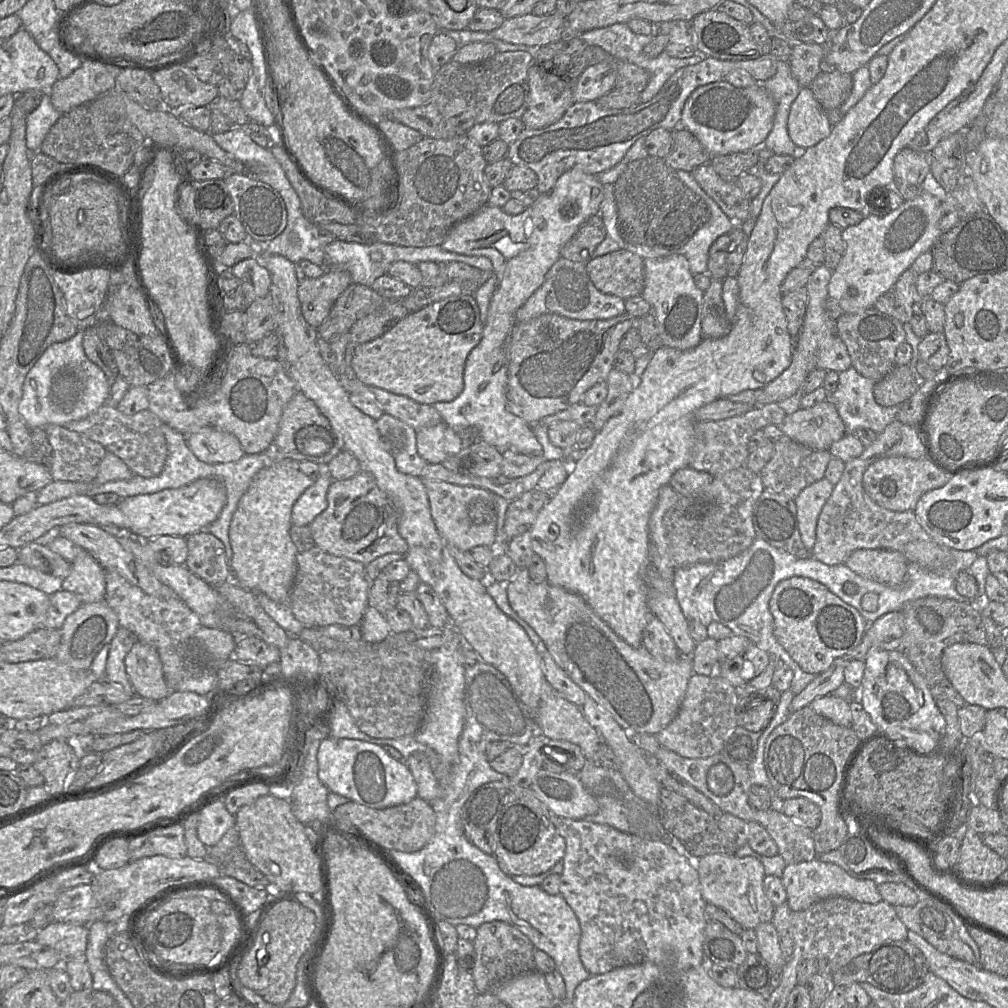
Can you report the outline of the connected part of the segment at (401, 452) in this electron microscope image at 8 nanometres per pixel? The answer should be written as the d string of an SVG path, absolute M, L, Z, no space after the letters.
M383 414L376 420L376 427L391 453L400 473L420 477L427 462L417 452L416 431L401 420Z

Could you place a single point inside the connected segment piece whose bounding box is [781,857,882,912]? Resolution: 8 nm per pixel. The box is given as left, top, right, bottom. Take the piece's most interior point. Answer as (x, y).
(807, 882)

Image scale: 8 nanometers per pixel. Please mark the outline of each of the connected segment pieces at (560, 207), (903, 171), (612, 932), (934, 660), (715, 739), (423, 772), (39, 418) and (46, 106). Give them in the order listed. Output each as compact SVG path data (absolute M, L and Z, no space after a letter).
M571 169L562 174L549 193L541 194L539 199L519 215L506 214L502 208L483 206L473 215L454 224L440 245L444 250L464 256L488 258L493 265L496 288L490 300L487 318L483 324L480 342L470 351L465 361L464 387L458 397L450 402L432 405L441 415L443 423L455 432L467 428L478 429L478 441L496 447L500 451L514 450L527 456L543 456L543 448L538 442L533 425L514 415L507 409L506 389L508 379L508 337L516 325L516 312L527 299L542 285L546 273L561 257L561 250L574 236L579 227L591 216L600 213L604 198L604 185L597 175Z
M904 147L894 158L894 177L915 186L922 186L926 175L930 172L929 154L916 152Z
M551 814L557 832L565 839L566 849L563 858L563 870L560 874L560 892L567 904L578 918L581 936L579 941L579 956L584 968L591 976L607 973L613 969L651 962L666 971L684 971L700 966L705 961L703 949L704 932L708 923L705 913L706 901L701 893L699 875L695 861L690 859L680 848L674 848L670 843L643 839L639 836L625 833L609 825L598 824L588 820L575 820Z
M925 597L907 603L902 610L905 632L896 650L911 662L924 678L932 696L936 700L947 699L958 708L967 703L946 677L942 666L943 651L956 643L976 643L988 645L982 615L977 606L943 597Z
M693 673L689 679L685 697L677 715L665 728L655 734L655 737L661 746L668 748L685 758L707 758L716 755L721 752L726 740L737 727L737 704L737 688L724 678L716 673L709 676Z
M411 754L406 760L406 765L417 784L417 797L431 802L442 796L442 788L424 754Z
M78 330L72 338L50 345L27 373L18 411L29 429L43 428L50 424L64 426L86 418L106 403L111 383L105 373L86 356L83 336L84 331Z
M49 91L44 92L40 104L26 117L26 147L30 152L38 152L51 127L63 114L50 101Z

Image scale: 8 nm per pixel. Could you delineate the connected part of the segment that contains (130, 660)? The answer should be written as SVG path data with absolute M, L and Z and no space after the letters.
M136 640L125 658L125 667L134 694L157 702L169 696L163 665L154 647Z

